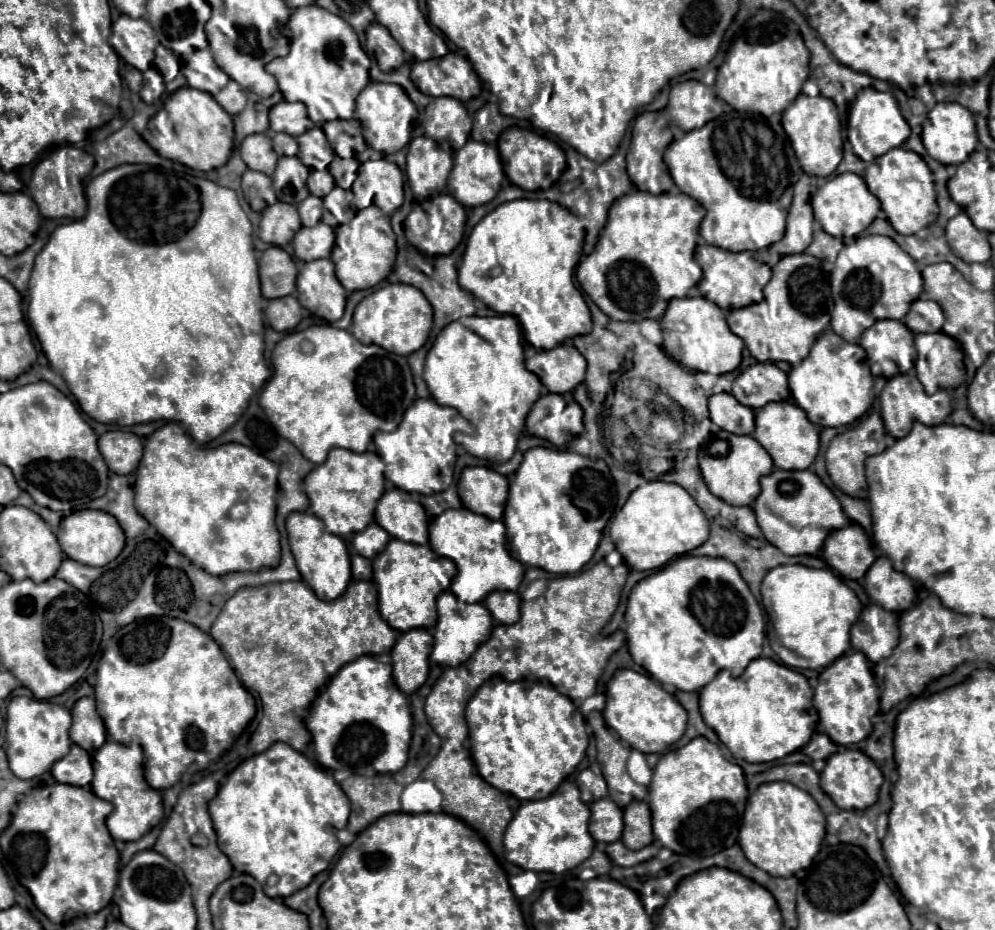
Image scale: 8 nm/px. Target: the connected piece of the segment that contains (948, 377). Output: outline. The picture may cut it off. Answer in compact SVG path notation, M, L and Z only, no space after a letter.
M922 333L914 337L918 357L914 361L916 376L920 383L926 387L926 393L934 393L938 389L954 389L964 383L966 369L964 369L964 353L956 339L948 337L946 333Z

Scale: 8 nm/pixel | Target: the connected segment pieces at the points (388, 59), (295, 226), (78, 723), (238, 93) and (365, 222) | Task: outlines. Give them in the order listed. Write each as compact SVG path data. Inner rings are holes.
M372 23L366 29L365 51L378 61L382 71L392 71L402 63L406 63L406 55L402 47L380 23Z
M276 201L274 205L266 207L262 211L262 221L260 221L260 233L258 237L264 243L284 247L286 243L292 241L294 233L300 229L300 215L294 205Z
M94 697L78 699L70 713L72 713L72 725L70 725L72 743L80 745L88 753L102 747L106 741L106 727L96 711Z
M230 81L218 95L216 95L216 101L230 113L230 115L236 115L244 109L246 105L246 91L236 83L236 81Z
M370 205L356 213L356 217L336 229L336 243L332 247L332 261L336 265L336 277L348 291L372 289L380 285L392 271L398 253L396 237L390 220L376 205Z

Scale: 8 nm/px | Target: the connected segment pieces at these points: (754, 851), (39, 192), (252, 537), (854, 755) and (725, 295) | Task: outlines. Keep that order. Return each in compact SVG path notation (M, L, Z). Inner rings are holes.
M774 781L760 785L752 793L752 805L748 797L738 843L748 861L758 869L774 877L792 877L812 863L824 839L824 829L826 819L818 803L814 803L806 791L786 781Z
M62 145L50 157L42 159L32 175L28 193L38 203L43 218L80 219L84 217L87 201L84 192L84 179L90 175L95 164L94 157L75 145Z
M176 423L156 429L144 443L144 457L136 471L136 509L156 527L156 531L182 551L194 565L212 575L226 575L230 571L258 571L260 567L274 567L280 559L280 535L274 525L278 465L258 455L246 445L226 443L214 449L200 447L186 433L180 433Z
M846 749L826 759L826 767L820 773L820 783L822 783L822 791L826 791L838 807L866 809L878 799L878 789L882 785L882 773L868 755L864 755L858 749Z
M700 245L696 249L696 261L704 273L702 281L698 283L702 297L710 299L720 309L728 309L728 307L740 309L740 307L752 305L752 303L760 303L764 299L762 289L771 279L772 268L768 264L754 259L754 255L756 255L754 251L732 253L732 251L722 251L720 247L714 247L714 245ZM762 269L764 269L764 277L758 275Z

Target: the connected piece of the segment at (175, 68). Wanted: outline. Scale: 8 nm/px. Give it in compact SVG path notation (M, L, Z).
M162 45L156 47L156 61L154 61L154 65L156 65L156 69L160 71L160 75L164 77L166 83L172 81L178 75L178 71L180 71L178 57L174 53L166 51Z

